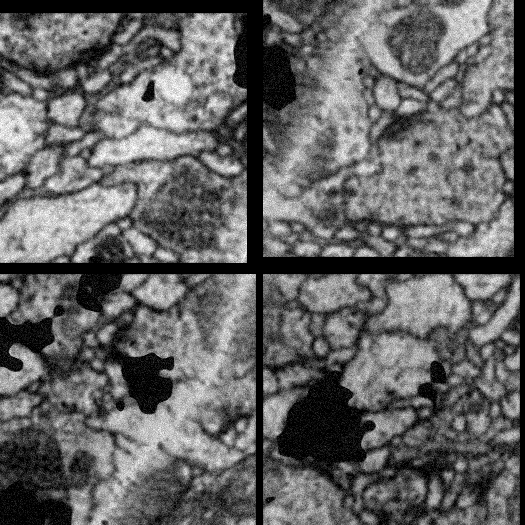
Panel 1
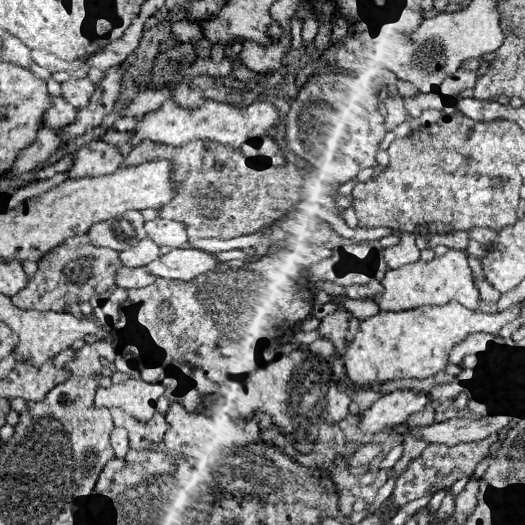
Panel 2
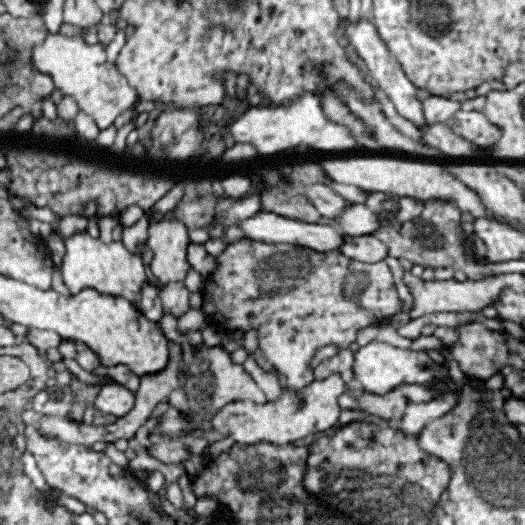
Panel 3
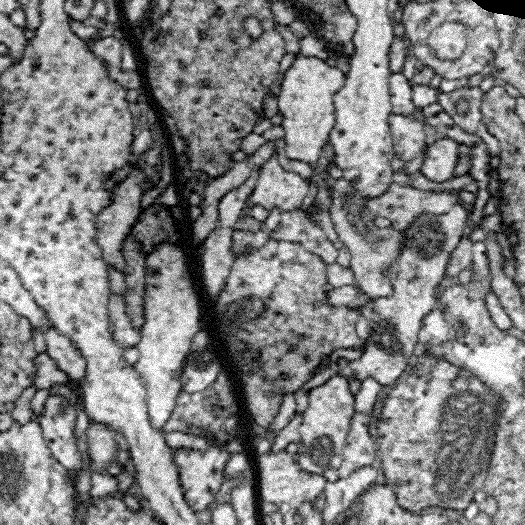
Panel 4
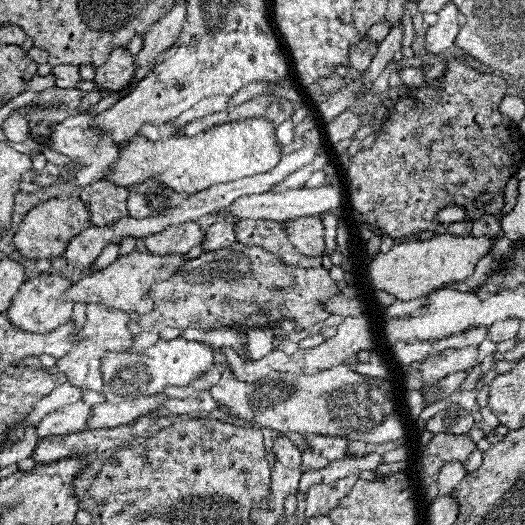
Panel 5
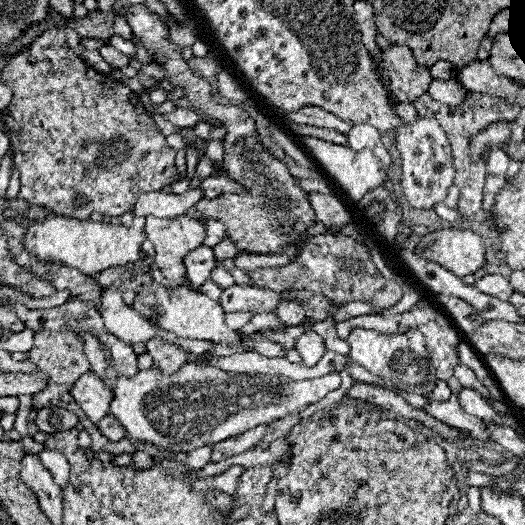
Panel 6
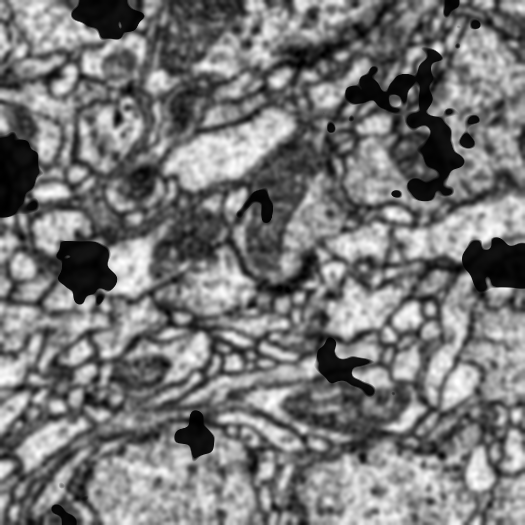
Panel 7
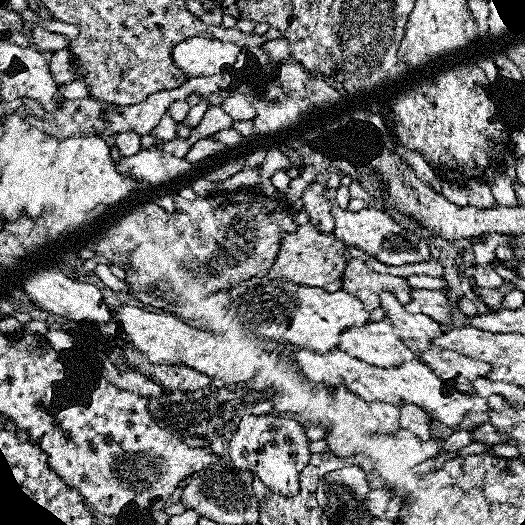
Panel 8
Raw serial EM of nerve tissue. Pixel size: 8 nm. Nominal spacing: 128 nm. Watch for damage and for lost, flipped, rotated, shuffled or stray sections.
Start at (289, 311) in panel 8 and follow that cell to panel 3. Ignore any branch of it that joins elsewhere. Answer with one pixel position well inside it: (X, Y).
(449, 297)

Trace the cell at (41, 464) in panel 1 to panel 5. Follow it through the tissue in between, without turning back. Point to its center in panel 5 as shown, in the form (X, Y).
(39, 499)

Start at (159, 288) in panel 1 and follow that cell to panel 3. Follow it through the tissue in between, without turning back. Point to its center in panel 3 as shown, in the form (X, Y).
(323, 239)

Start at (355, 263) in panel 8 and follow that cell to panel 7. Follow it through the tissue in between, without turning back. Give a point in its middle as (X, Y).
(134, 320)

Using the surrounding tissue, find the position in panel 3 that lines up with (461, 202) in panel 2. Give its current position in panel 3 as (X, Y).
(71, 187)

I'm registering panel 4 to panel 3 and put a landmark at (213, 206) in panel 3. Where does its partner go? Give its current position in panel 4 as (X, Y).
(228, 225)

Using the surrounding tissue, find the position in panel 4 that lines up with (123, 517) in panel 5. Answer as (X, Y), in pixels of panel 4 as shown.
(451, 495)

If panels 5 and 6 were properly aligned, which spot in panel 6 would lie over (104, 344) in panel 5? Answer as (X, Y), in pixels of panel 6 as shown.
(438, 339)

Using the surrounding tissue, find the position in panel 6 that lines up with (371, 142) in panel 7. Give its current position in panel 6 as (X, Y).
(170, 131)

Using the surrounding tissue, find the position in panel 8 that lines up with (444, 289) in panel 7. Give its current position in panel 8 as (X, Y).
(148, 138)

